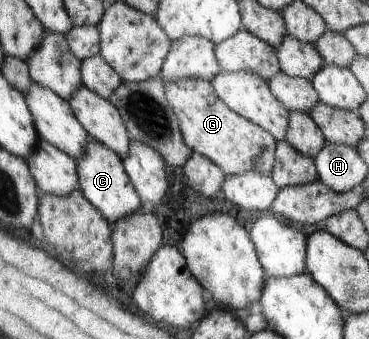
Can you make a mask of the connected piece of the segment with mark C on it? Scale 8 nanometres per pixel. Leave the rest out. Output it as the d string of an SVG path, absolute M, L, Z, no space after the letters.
M89 137L84 152L77 160L77 175L78 187L83 195L110 224L142 208L140 197L124 170L122 158L116 154L116 151L92 137Z

